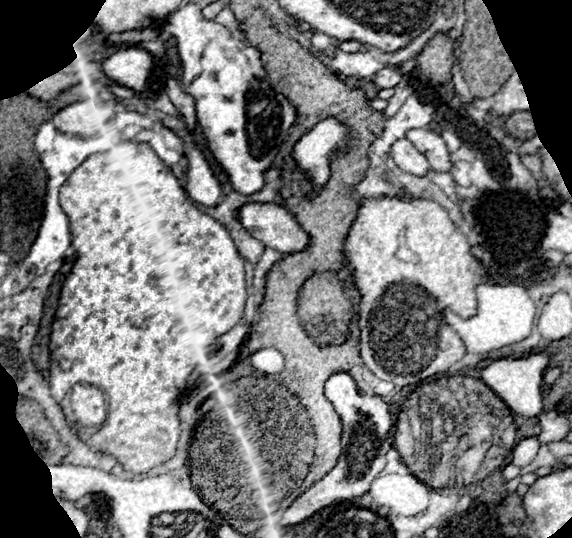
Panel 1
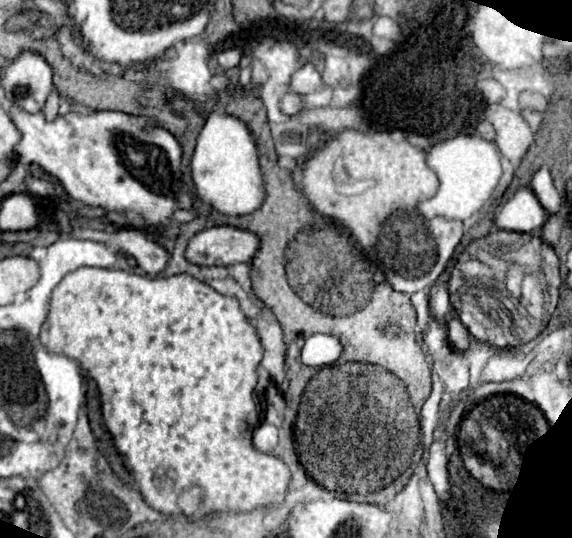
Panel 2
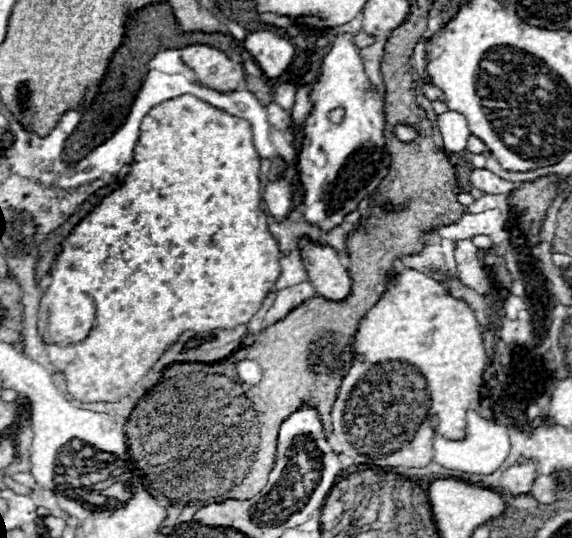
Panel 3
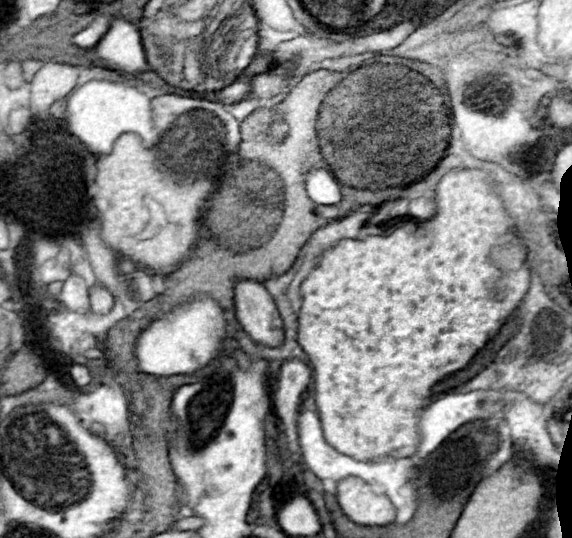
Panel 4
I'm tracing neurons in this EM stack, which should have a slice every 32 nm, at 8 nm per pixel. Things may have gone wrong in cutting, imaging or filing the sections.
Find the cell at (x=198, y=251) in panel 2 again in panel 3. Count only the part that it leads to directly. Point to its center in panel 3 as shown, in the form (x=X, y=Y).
(x=323, y=269)

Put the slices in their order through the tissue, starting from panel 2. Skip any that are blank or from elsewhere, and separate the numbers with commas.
2, 4, 1, 3

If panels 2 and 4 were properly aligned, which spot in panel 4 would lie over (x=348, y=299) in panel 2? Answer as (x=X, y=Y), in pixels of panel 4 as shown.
(x=265, y=178)

